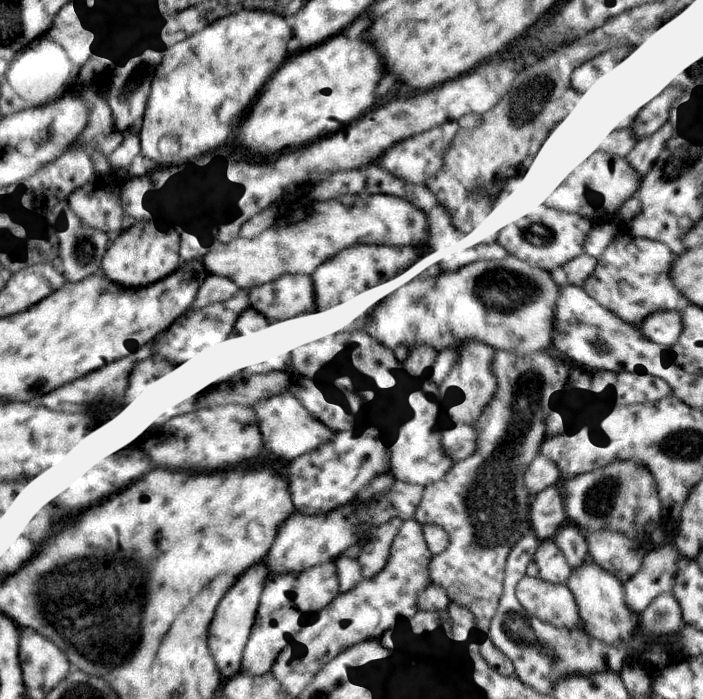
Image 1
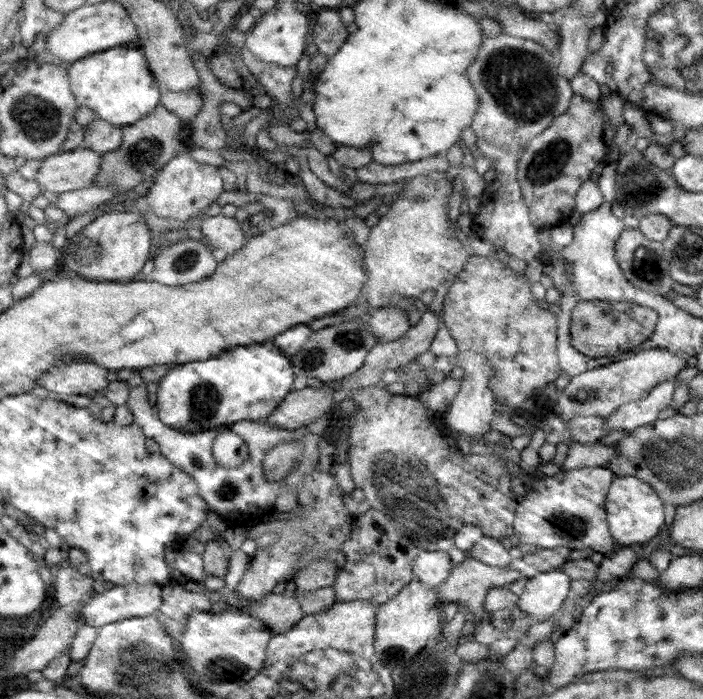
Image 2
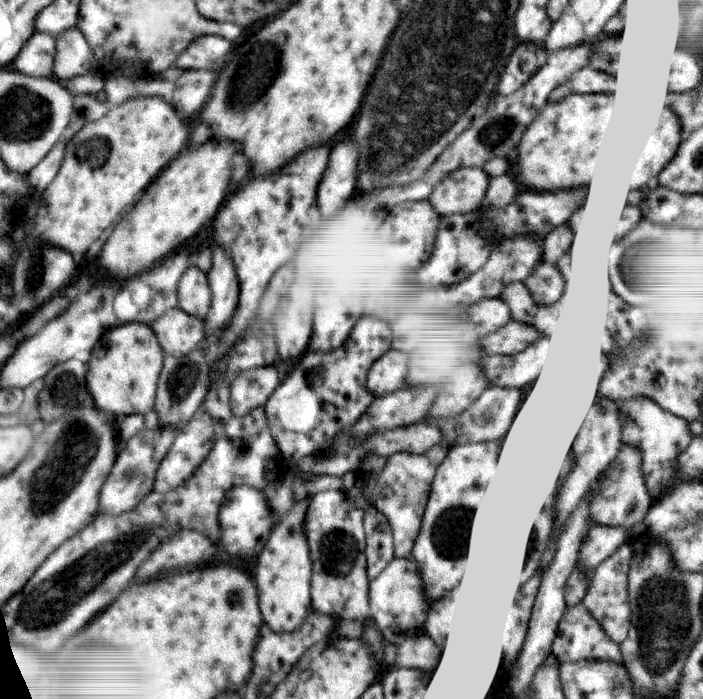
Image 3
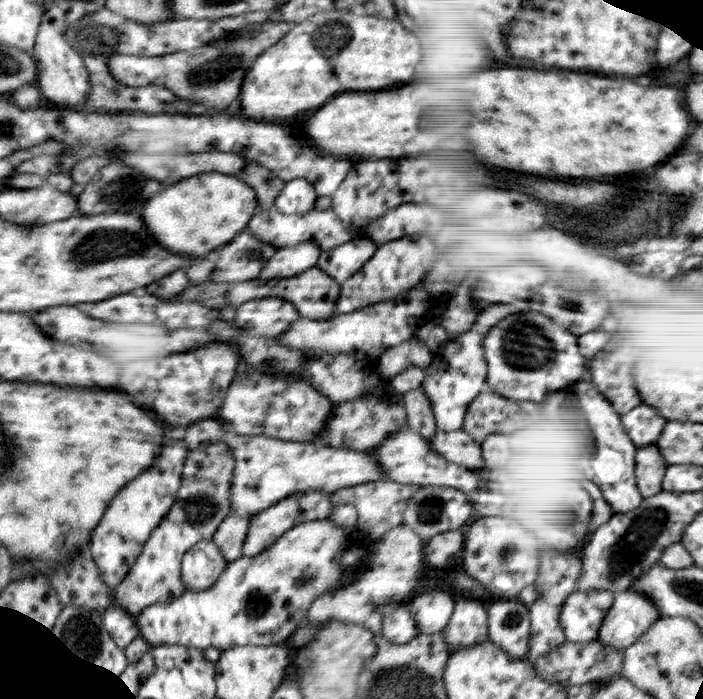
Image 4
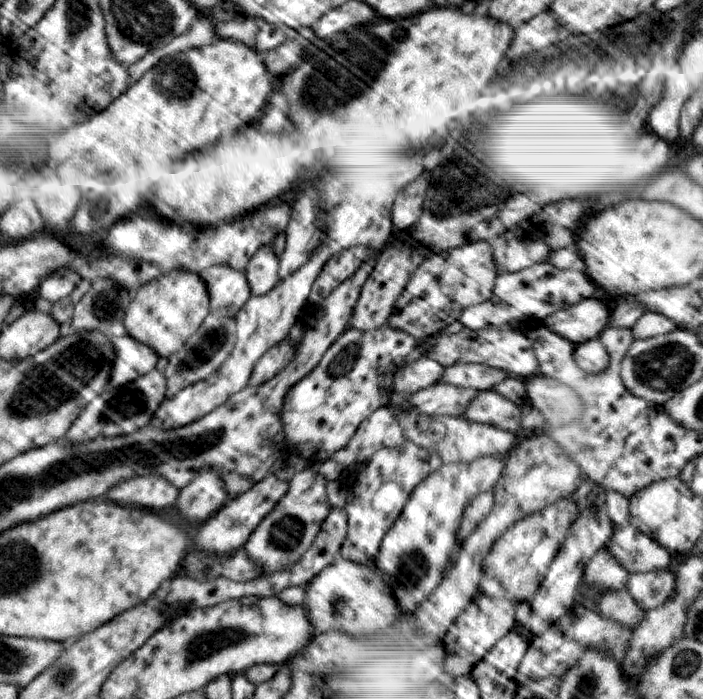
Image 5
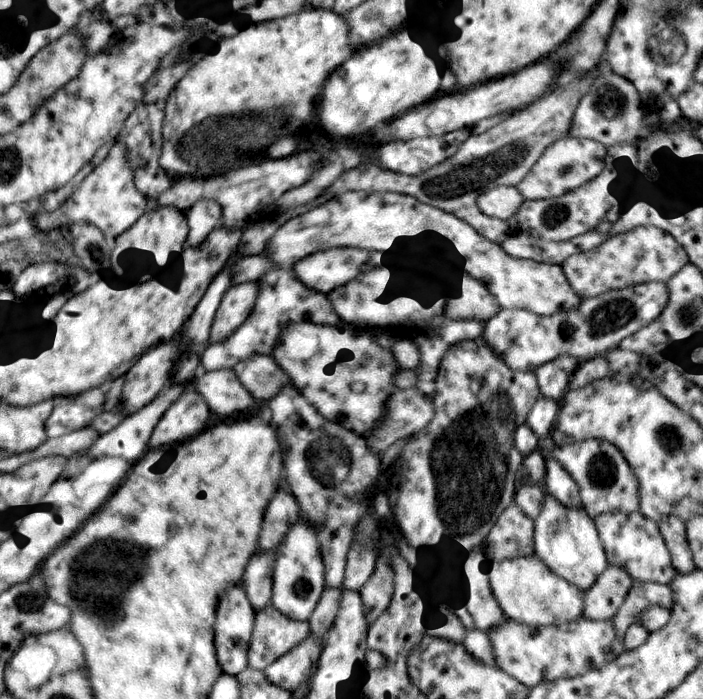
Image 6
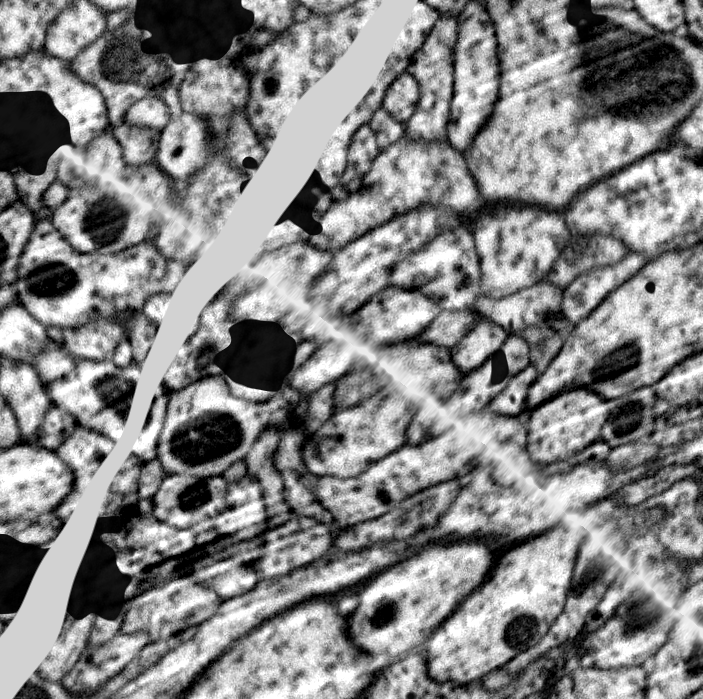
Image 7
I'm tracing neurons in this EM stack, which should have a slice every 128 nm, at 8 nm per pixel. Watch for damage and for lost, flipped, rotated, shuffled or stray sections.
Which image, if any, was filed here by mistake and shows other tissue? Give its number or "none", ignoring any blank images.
2

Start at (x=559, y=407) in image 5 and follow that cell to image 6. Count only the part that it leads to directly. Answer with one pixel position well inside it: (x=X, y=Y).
(x=410, y=412)

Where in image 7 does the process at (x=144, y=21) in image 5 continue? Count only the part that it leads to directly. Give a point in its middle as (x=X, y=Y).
(x=639, y=625)

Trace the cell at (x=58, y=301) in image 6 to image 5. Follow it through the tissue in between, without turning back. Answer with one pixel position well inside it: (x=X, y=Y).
(x=32, y=334)

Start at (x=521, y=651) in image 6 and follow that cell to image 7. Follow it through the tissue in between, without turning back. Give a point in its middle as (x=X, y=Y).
(x=74, y=27)

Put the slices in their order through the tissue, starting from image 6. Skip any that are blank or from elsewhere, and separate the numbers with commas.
6, 1, 7, 4, 3, 5

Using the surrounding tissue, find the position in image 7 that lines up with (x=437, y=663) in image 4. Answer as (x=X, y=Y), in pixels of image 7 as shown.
(x=111, y=95)

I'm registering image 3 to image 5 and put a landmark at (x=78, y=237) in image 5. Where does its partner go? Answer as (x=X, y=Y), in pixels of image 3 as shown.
(x=15, y=345)

